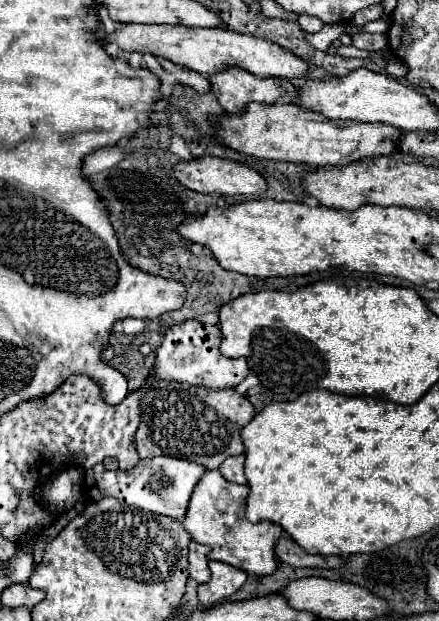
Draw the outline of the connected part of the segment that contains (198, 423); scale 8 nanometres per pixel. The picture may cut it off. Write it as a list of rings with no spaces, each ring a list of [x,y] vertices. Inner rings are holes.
[[[158,381],[142,399],[142,418],[136,432],[136,449],[141,459],[168,455],[194,461],[206,469],[218,469],[224,459],[242,455],[240,431],[254,419],[254,405],[234,389],[206,389],[184,383]],[[166,419],[172,419],[172,443]]]

